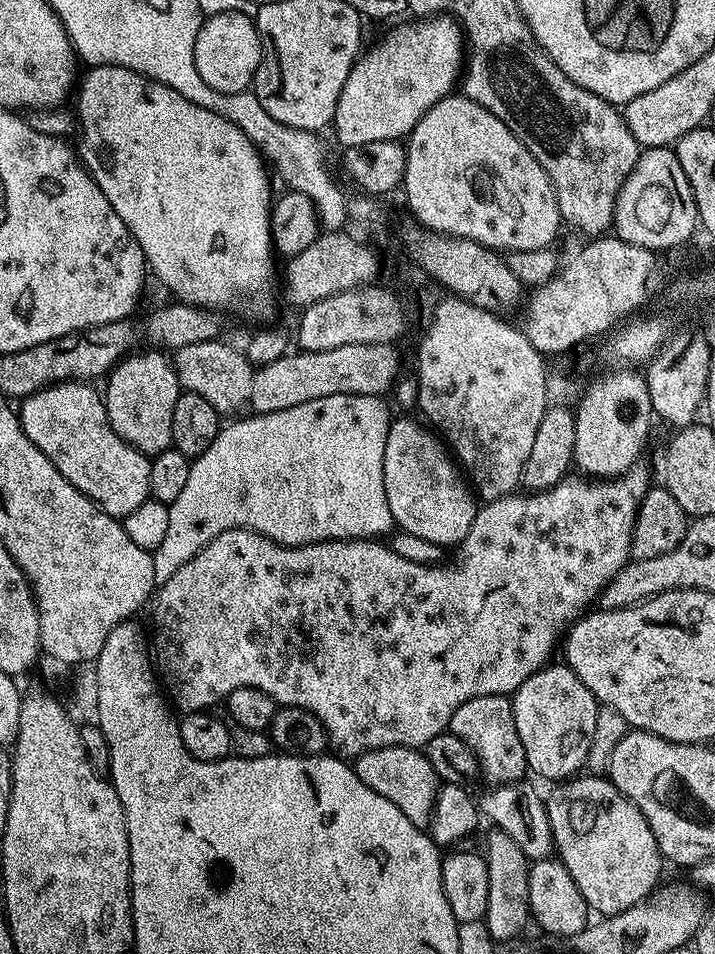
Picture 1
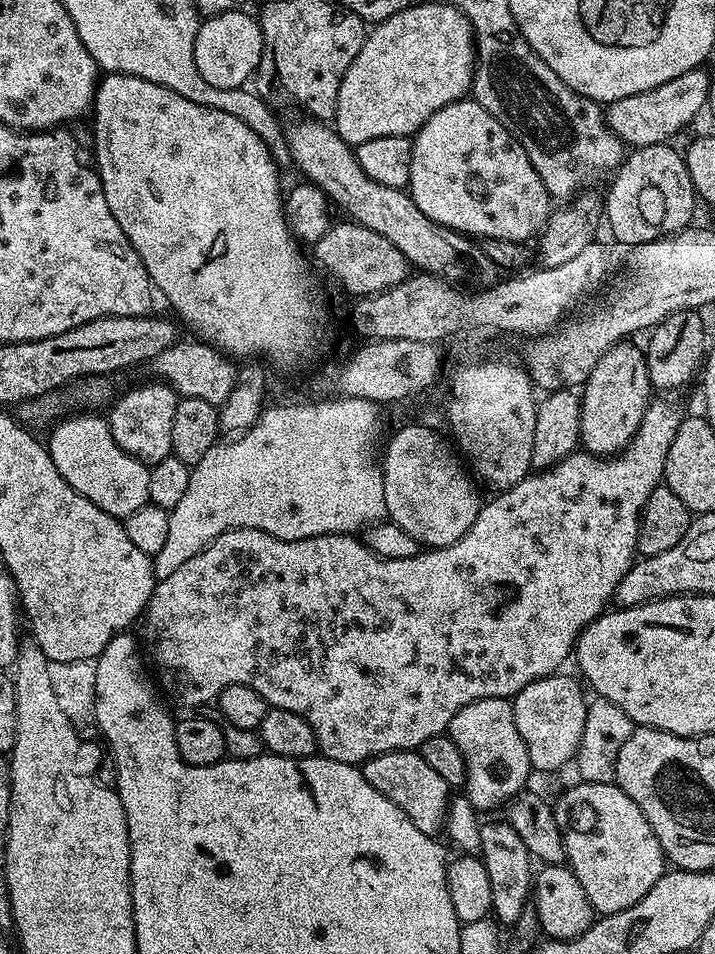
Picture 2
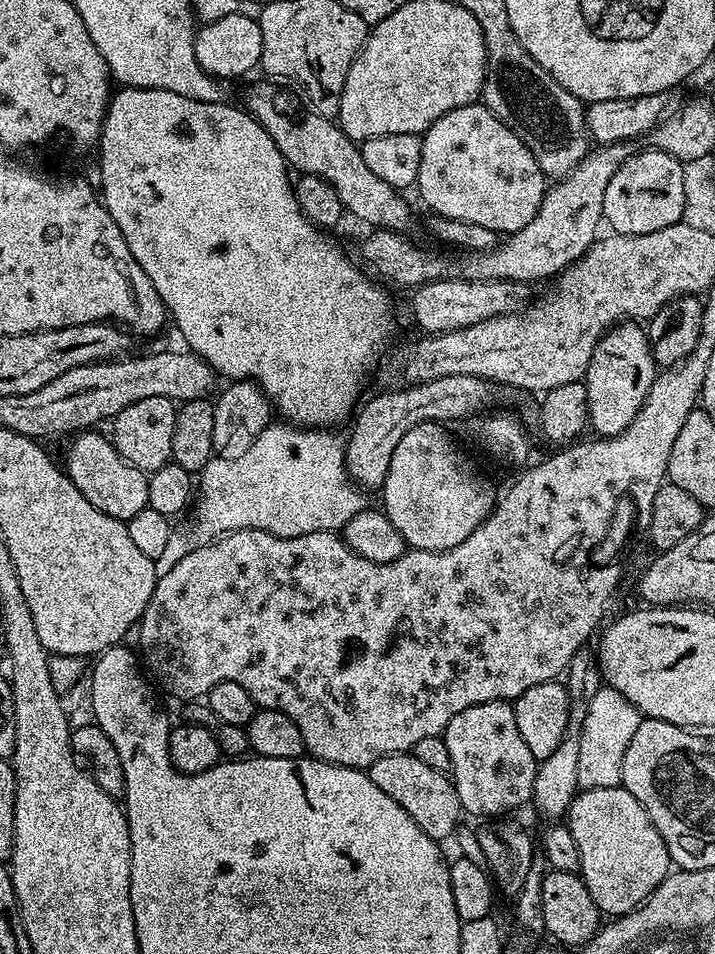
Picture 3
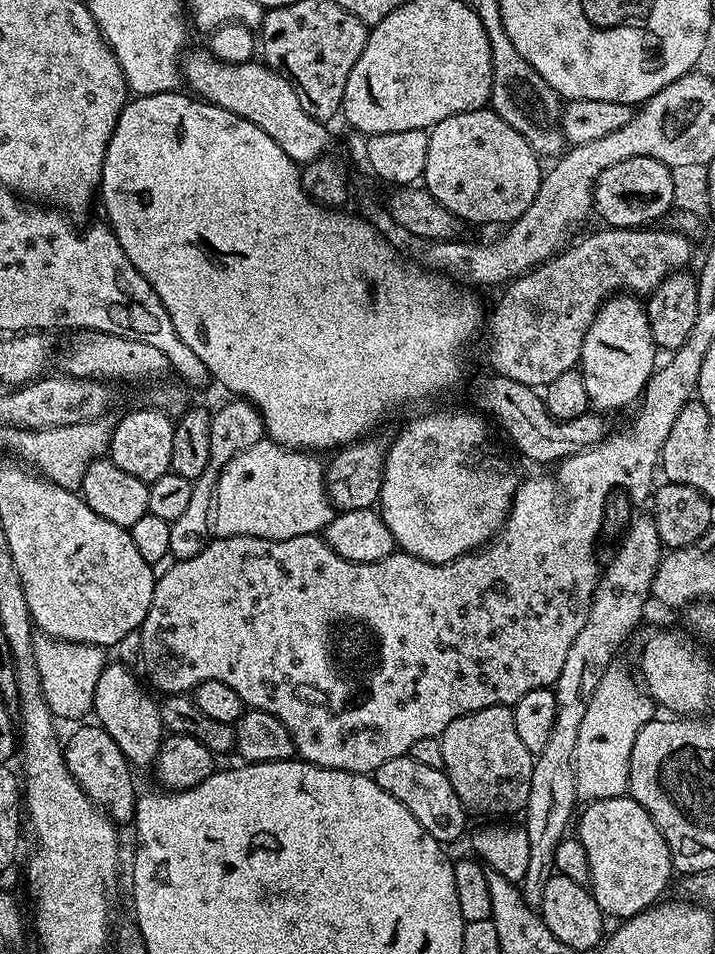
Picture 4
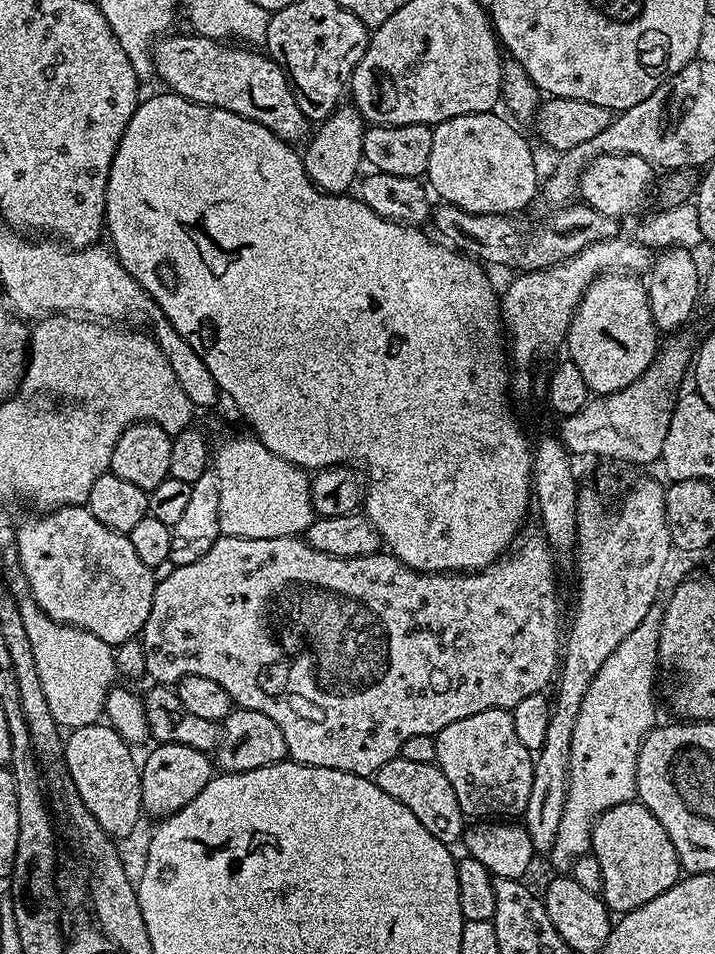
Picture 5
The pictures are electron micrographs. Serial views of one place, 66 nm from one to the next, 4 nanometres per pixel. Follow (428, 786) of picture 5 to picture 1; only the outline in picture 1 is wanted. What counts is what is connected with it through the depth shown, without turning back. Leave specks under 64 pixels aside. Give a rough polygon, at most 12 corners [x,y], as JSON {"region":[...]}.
{"region":[[419,748],[355,757],[358,778],[427,829],[442,781]]}

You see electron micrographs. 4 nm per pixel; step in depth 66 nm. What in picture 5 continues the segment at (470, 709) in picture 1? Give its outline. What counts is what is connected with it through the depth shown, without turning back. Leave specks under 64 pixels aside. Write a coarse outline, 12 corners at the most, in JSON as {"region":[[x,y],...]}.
{"region":[[509,709],[458,718],[435,764],[465,817],[516,818],[534,756]]}

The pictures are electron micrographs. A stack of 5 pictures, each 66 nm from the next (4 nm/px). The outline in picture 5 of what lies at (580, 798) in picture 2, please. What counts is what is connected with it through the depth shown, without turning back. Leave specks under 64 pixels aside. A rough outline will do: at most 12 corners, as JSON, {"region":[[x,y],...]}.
{"region":[[639,802],[600,813],[602,899],[632,912],[670,890],[680,859]]}

